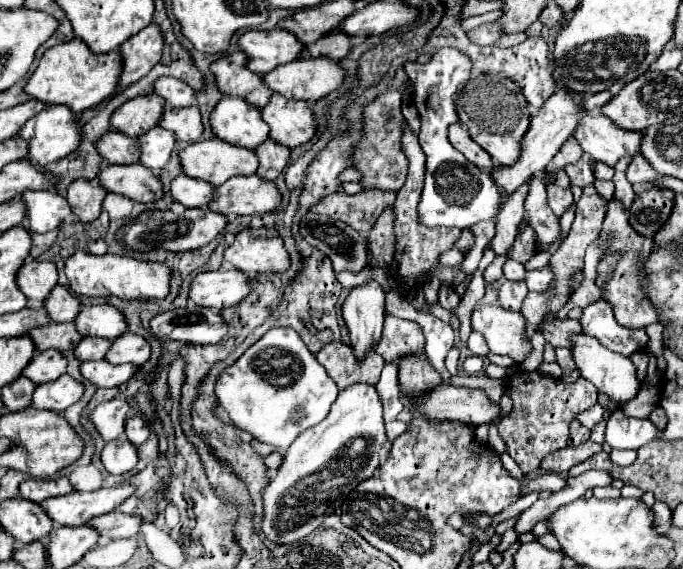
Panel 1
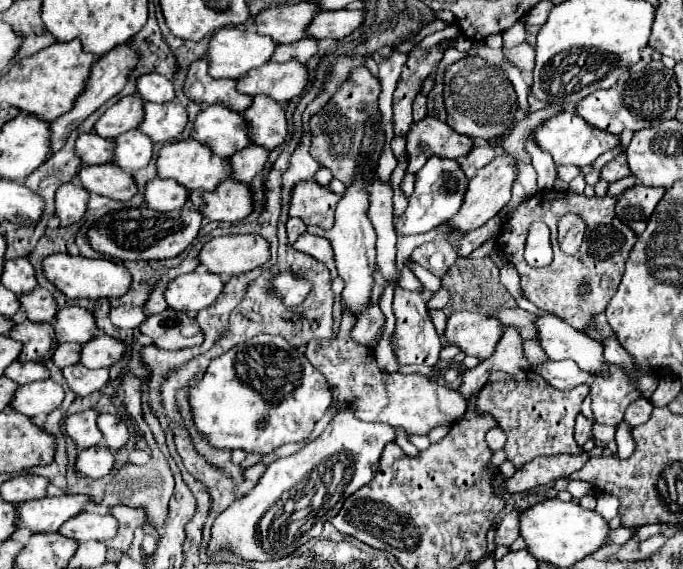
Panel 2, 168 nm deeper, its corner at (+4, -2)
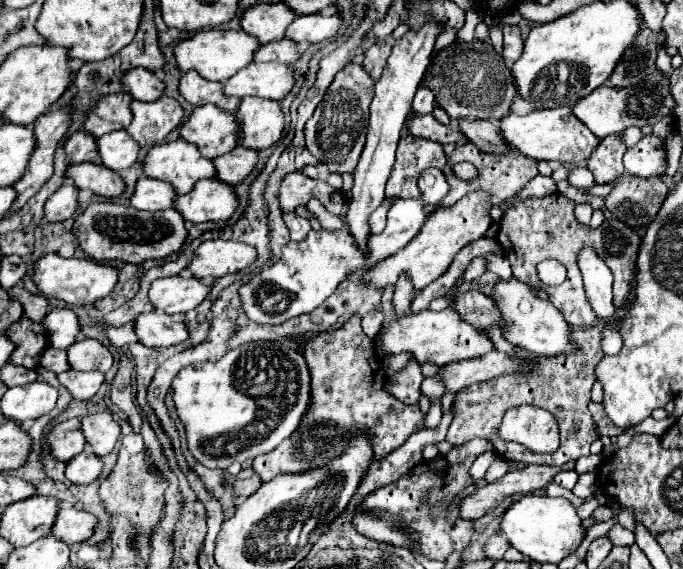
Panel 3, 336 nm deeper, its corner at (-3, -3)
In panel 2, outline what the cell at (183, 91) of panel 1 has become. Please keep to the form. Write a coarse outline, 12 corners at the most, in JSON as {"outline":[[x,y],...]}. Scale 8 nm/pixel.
{"outline":[[151,75],[137,79],[143,101],[169,103],[175,99],[167,77]]}

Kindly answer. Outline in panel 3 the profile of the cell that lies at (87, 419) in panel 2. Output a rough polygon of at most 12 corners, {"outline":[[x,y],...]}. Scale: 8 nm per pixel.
{"outline":[[80,418],[48,434],[52,454],[68,462],[88,444]]}

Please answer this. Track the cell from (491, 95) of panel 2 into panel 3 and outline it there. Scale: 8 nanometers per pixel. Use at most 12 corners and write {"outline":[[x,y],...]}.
{"outline":[[452,42],[426,86],[452,120],[502,120],[512,72],[488,42]]}

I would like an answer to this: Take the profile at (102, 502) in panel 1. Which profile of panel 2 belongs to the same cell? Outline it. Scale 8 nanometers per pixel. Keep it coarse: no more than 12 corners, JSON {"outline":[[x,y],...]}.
{"outline":[[43,497],[17,505],[17,529],[51,533],[89,501]]}

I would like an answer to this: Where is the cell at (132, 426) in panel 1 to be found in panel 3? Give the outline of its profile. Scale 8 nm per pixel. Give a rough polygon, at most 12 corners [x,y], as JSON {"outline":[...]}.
{"outline":[[110,412],[84,416],[92,452],[108,456],[120,438]]}

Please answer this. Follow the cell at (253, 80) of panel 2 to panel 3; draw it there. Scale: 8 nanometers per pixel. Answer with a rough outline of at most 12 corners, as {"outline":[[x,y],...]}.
{"outline":[[280,62],[246,66],[224,94],[282,100],[294,68]]}

